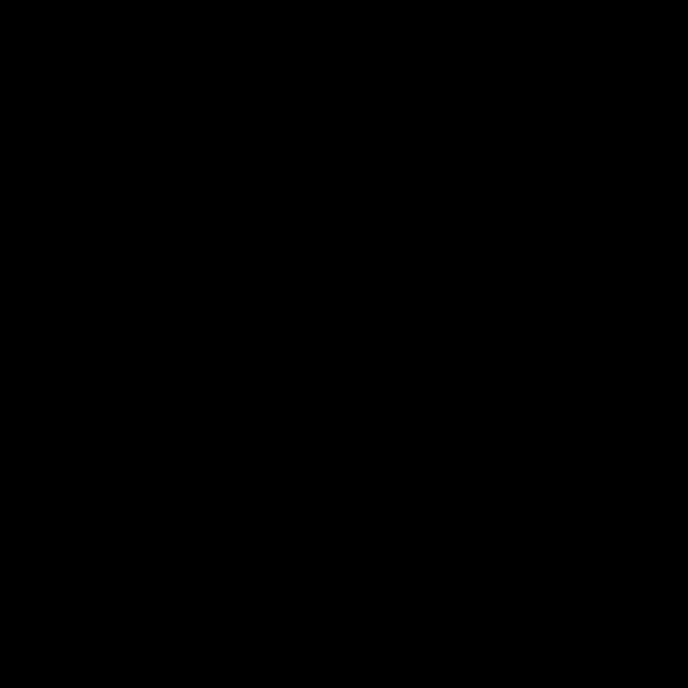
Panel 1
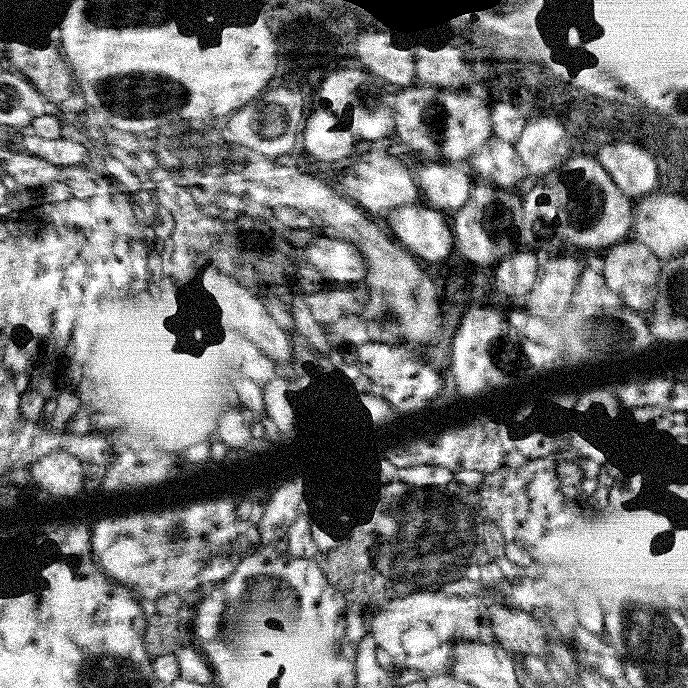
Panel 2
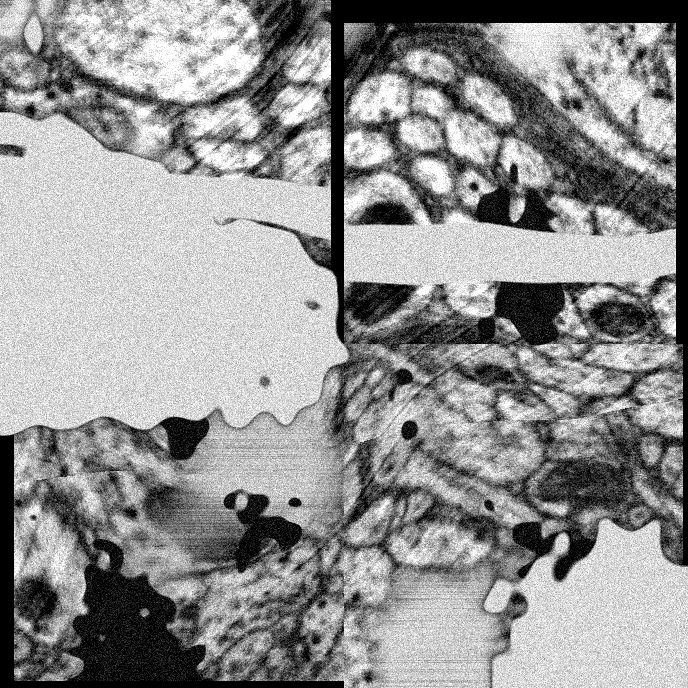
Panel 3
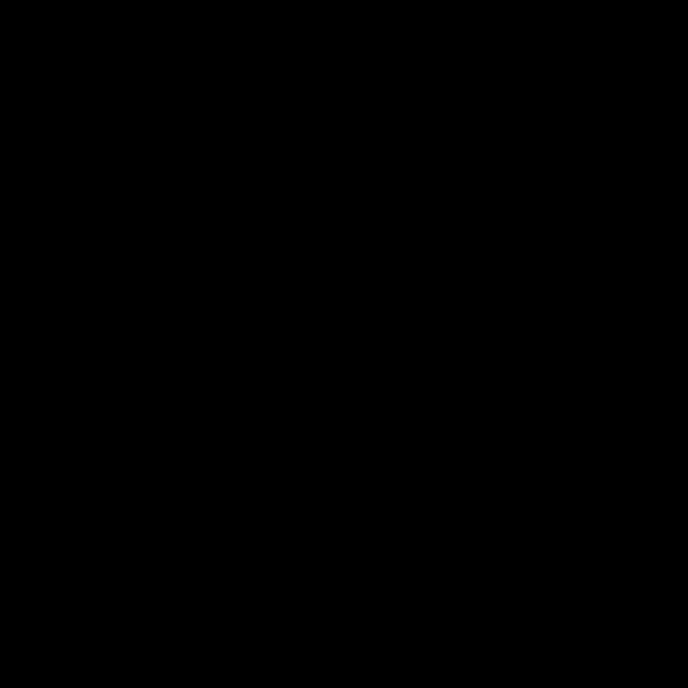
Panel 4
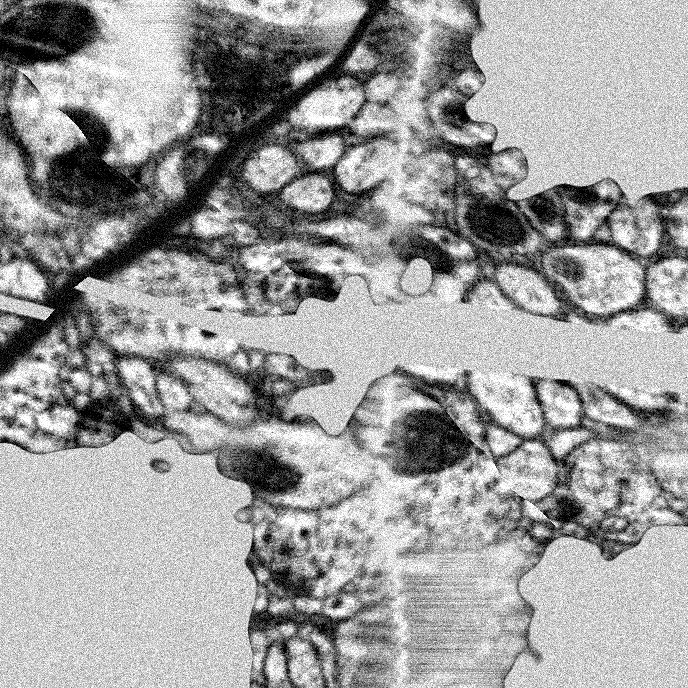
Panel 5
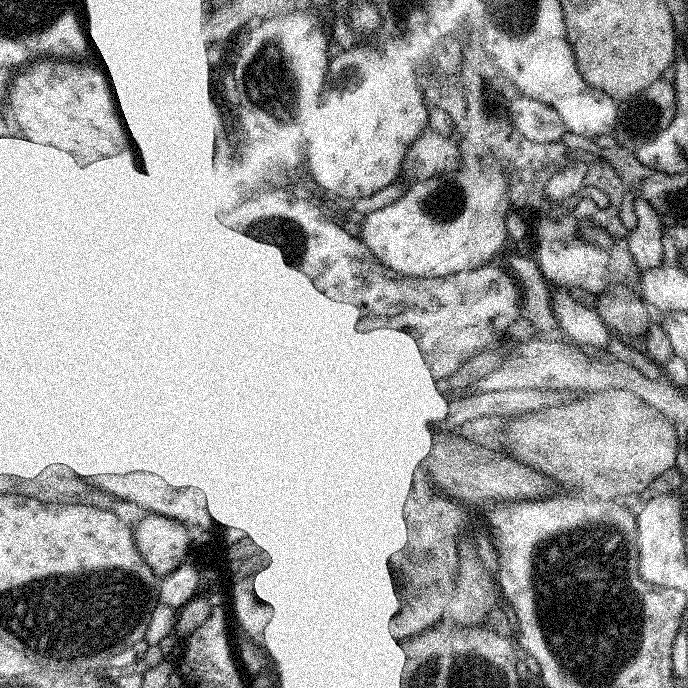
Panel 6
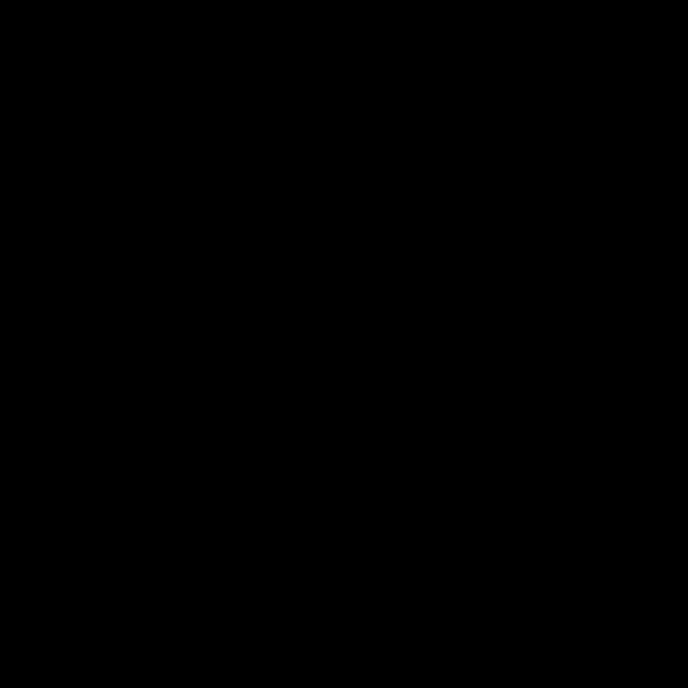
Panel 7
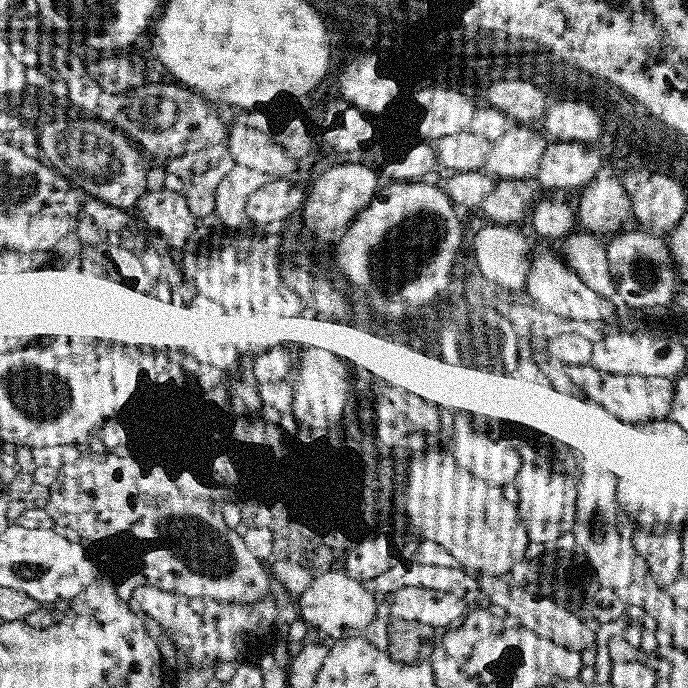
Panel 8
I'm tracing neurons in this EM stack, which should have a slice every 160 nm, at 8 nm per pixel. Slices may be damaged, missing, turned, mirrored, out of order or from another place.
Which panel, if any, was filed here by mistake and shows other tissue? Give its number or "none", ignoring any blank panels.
6

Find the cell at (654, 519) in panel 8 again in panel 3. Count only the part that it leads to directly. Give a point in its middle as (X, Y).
(661, 413)

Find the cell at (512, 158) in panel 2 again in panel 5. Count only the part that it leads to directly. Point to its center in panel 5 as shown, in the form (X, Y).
(372, 122)

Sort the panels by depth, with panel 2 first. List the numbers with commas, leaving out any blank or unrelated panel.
2, 5, 3, 8

